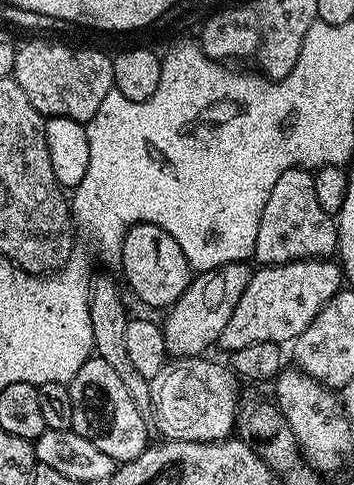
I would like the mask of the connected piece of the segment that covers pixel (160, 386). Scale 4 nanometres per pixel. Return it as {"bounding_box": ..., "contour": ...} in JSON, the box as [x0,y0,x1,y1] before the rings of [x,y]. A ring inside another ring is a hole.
{"bounding_box":[154,357,238,443],"contour":[[[201,357],[199,359],[172,359],[165,362],[164,367],[154,380],[154,419],[157,419],[164,436],[170,441],[179,441],[182,443],[214,443],[223,441],[233,434],[232,426],[236,423],[236,383],[238,379],[235,374],[227,366],[224,367],[220,363],[215,363],[214,360],[208,359],[209,357]]]}

